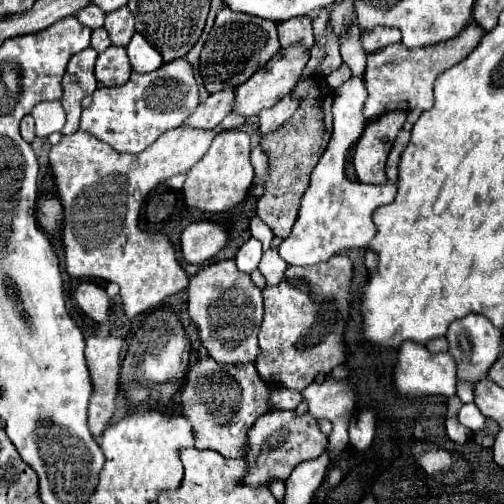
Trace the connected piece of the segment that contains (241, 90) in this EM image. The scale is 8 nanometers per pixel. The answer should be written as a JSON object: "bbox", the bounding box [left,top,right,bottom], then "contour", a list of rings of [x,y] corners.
{"bbox":[232,44,308,118],"contour":[[[294,44],[294,46],[286,48],[286,50],[280,50],[280,54],[274,56],[262,70],[258,70],[248,82],[244,82],[242,86],[236,88],[232,112],[248,118],[248,116],[258,116],[264,108],[274,106],[278,100],[282,100],[286,94],[290,94],[294,90],[306,62],[308,62],[308,52],[306,52],[306,48],[302,44]]]}

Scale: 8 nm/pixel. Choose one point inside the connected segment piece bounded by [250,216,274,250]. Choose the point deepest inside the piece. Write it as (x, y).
(259, 230)

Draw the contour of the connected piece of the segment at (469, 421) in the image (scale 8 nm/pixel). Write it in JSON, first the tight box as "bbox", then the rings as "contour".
{"bbox":[458,404,484,432],"contour":[[[466,404],[466,406],[462,406],[460,410],[458,410],[458,422],[460,424],[464,424],[466,428],[470,428],[472,432],[478,432],[478,430],[482,430],[484,428],[484,416],[482,416],[482,412],[474,406],[474,404]]]}

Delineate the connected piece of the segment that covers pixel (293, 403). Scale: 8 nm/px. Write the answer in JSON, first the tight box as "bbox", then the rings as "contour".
{"bbox":[270,388,302,410],"contour":[[[272,388],[270,390],[270,406],[272,410],[296,410],[296,406],[300,404],[302,396],[300,392],[288,390],[288,388]]]}

